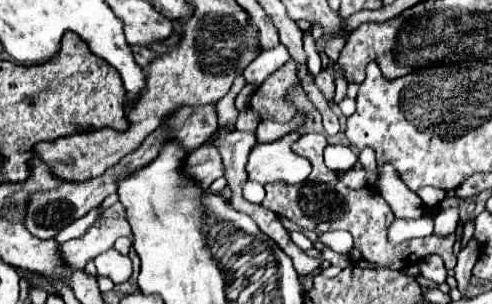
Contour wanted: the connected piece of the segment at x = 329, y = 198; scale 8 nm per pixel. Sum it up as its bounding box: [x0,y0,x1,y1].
[262,133,456,269]

